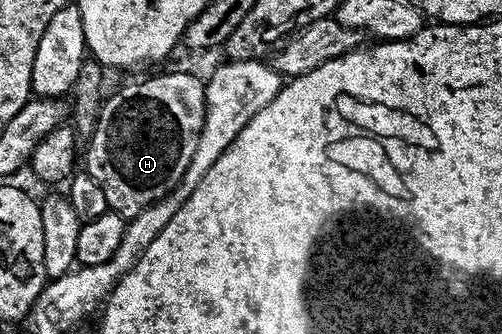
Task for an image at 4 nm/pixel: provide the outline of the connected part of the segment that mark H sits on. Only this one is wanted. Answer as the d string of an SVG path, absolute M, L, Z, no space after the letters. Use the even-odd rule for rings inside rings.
M162 72L159 76L126 84L119 92L110 92L103 99L95 133L84 148L84 171L92 174L100 190L104 190L111 212L118 212L123 218L138 216L140 210L164 198L164 194L184 178L184 170L188 170L188 162L192 162L196 151L196 142L200 142L205 113L206 81L190 72Z

